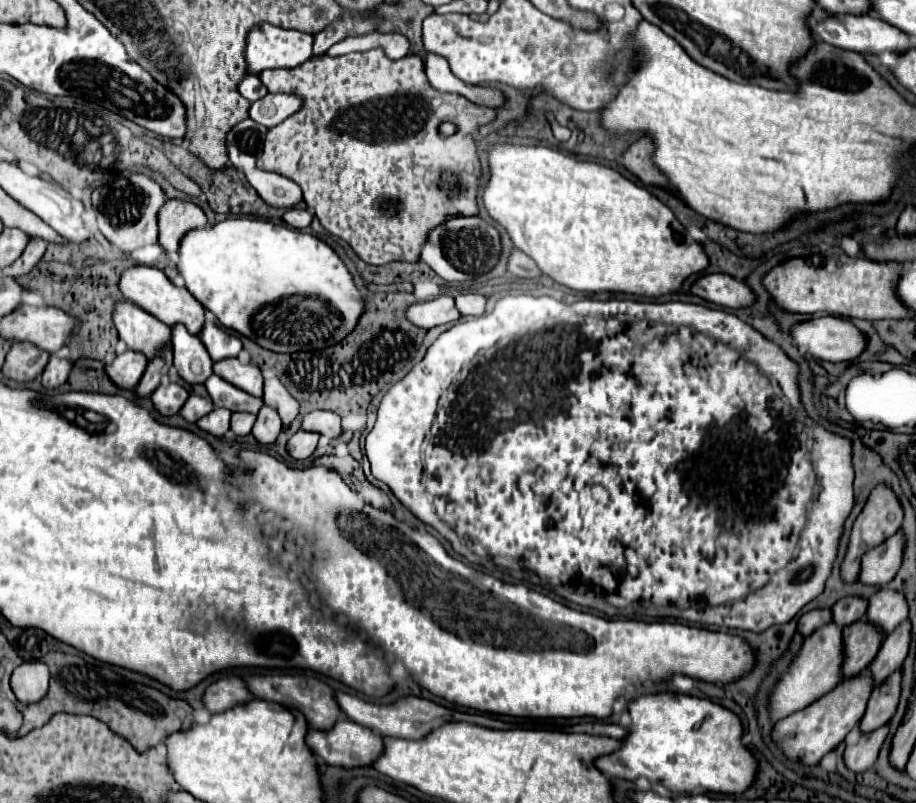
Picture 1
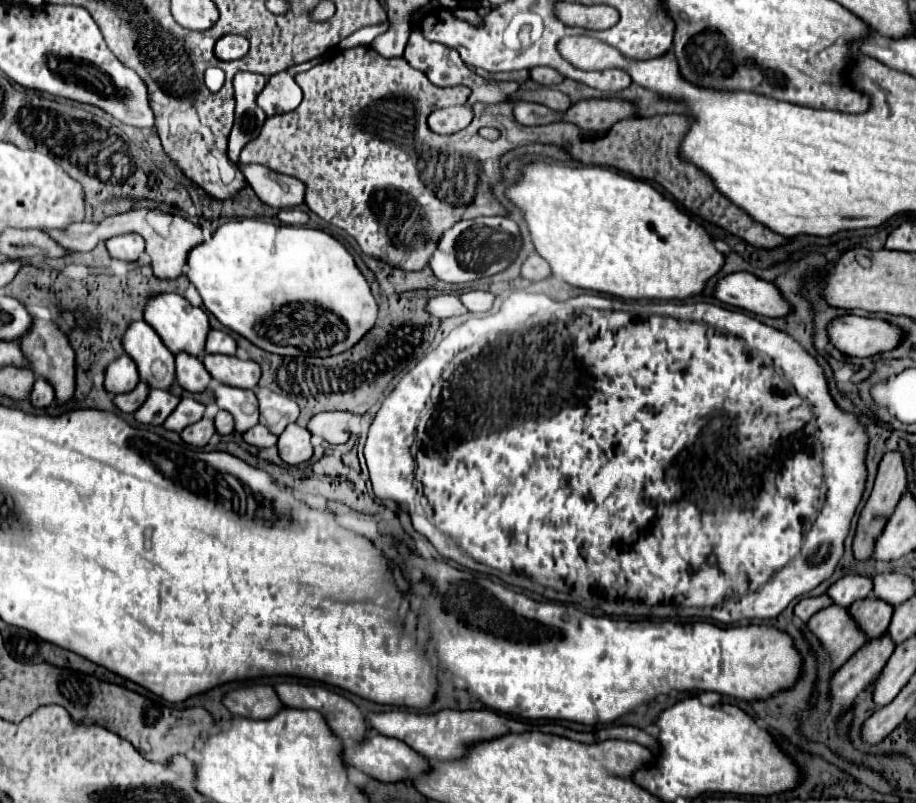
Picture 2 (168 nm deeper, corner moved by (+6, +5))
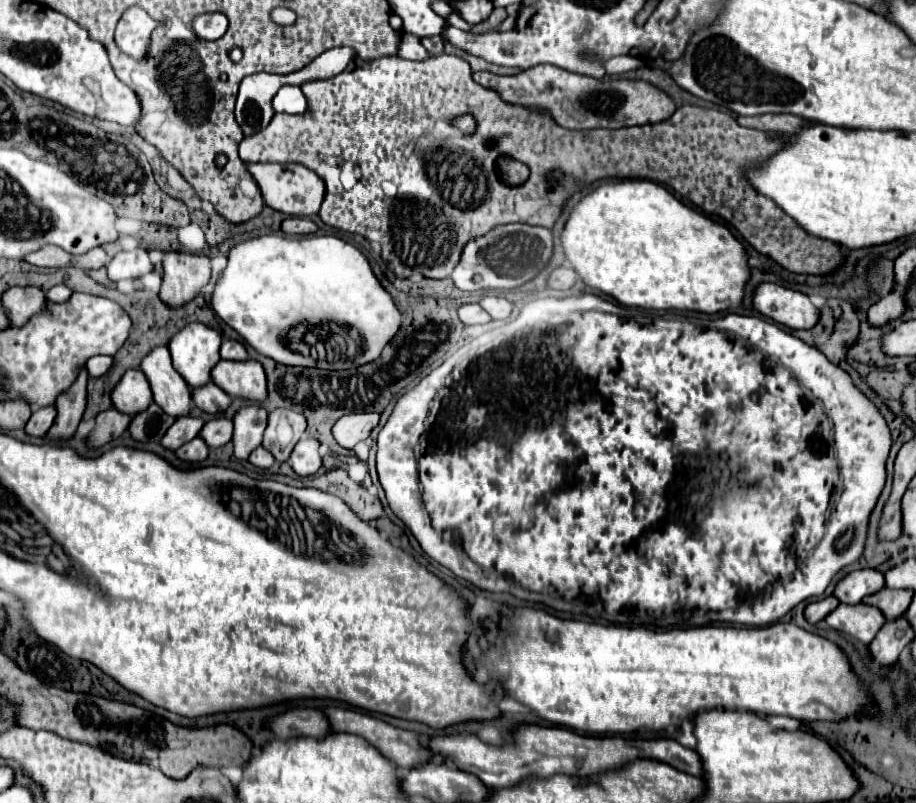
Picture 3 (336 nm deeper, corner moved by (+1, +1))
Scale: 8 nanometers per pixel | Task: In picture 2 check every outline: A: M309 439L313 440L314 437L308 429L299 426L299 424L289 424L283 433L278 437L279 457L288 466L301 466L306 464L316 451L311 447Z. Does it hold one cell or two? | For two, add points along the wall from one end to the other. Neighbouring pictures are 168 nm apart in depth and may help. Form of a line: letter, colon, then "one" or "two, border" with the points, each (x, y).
A: one

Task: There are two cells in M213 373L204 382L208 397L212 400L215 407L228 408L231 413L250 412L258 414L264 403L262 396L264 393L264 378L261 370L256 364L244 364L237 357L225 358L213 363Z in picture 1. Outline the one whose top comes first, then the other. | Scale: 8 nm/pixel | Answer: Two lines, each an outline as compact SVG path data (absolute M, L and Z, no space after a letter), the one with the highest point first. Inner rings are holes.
M237 357L225 358L213 363L213 373L223 378L229 384L240 388L251 396L262 398L264 393L264 378L256 364L244 364Z
M214 373L204 382L204 385L214 406L228 408L231 413L250 412L258 414L262 403L264 403L262 398L251 396L248 392L236 388Z

